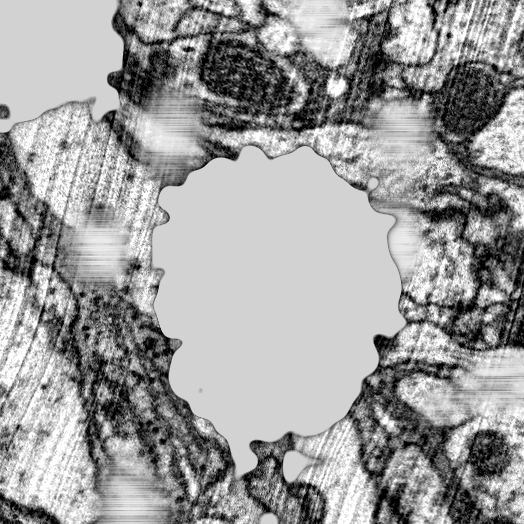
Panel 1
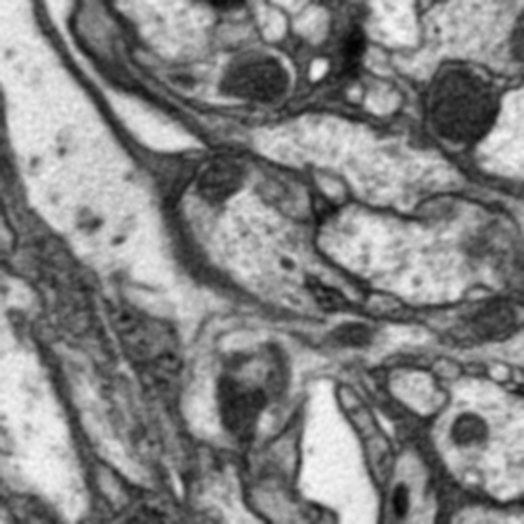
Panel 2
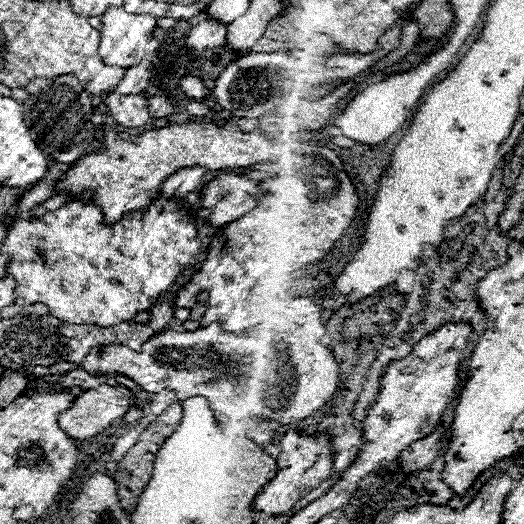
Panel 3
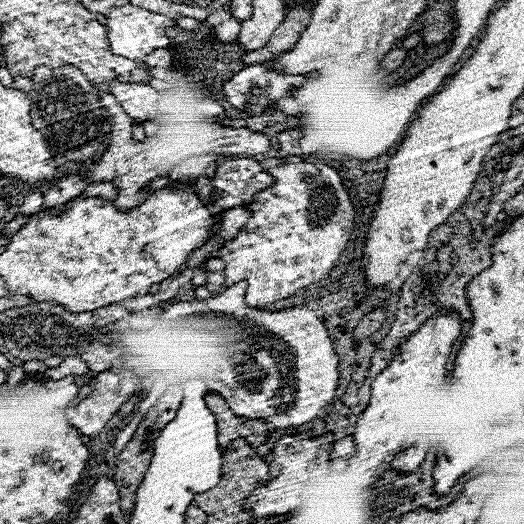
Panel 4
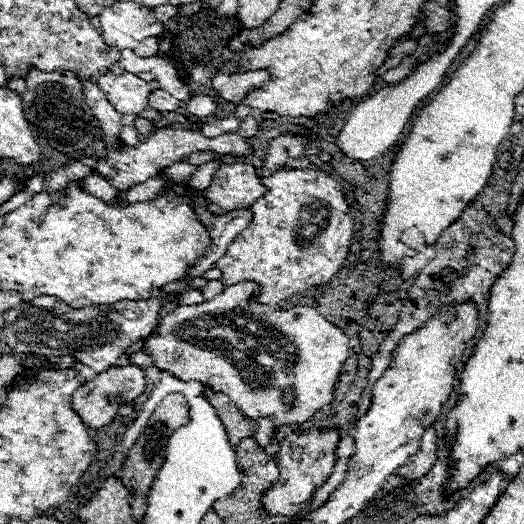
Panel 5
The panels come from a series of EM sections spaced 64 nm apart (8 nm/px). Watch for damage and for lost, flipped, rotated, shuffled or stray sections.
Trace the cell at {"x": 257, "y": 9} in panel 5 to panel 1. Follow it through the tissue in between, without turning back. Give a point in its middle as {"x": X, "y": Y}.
{"x": 278, "y": 37}

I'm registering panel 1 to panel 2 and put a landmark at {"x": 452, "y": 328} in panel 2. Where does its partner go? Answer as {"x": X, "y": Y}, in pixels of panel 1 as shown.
{"x": 470, "y": 334}

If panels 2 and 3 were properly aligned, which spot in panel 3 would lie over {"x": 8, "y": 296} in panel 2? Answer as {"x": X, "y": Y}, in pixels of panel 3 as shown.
{"x": 502, "y": 291}

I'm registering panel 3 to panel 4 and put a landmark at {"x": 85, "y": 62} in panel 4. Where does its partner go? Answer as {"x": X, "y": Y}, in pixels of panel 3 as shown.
{"x": 82, "y": 71}

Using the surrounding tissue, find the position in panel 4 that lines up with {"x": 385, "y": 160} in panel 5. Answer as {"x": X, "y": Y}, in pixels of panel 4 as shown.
{"x": 384, "y": 160}

